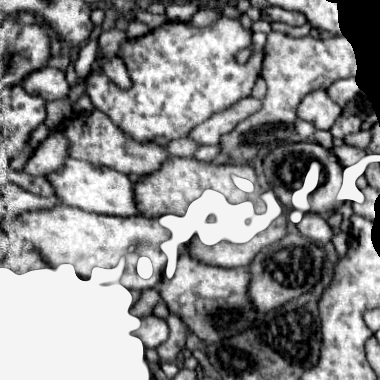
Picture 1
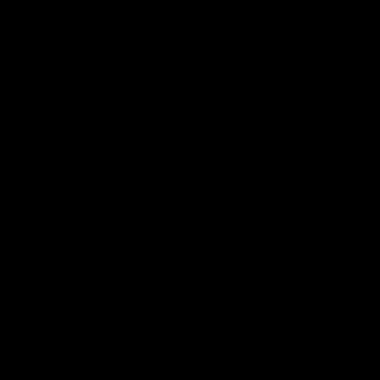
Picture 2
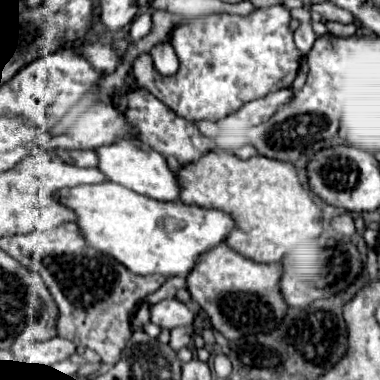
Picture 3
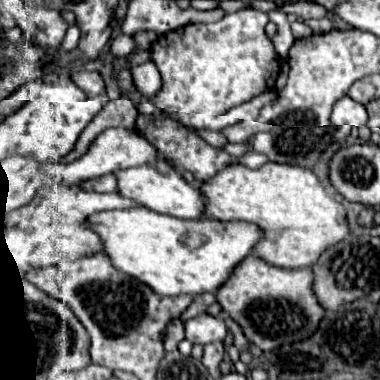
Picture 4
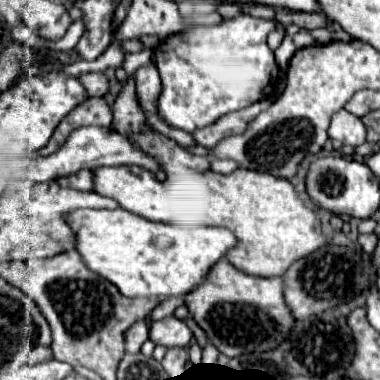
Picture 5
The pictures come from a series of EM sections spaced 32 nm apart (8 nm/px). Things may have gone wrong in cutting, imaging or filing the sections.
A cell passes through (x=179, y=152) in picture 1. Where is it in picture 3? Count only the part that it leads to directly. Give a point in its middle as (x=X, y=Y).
(x=209, y=129)

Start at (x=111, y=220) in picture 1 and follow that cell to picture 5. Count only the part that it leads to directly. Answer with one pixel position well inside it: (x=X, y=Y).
(x=145, y=259)

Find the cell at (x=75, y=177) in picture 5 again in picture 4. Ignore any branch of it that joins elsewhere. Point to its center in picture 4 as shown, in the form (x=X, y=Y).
(x=105, y=185)

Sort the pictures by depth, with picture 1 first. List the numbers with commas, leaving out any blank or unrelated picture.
1, 3, 4, 5

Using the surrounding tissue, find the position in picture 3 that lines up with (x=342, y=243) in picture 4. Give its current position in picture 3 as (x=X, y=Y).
(x=319, y=243)

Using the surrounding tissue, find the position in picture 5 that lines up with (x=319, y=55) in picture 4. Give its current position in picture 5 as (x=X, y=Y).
(x=320, y=66)

